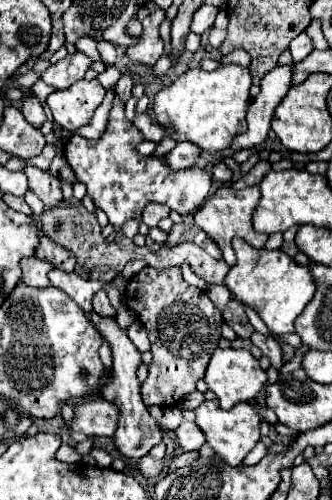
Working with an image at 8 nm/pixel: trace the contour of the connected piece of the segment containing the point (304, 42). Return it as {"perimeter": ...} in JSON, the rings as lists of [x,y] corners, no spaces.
{"perimeter":[[[301,32],[301,34],[299,34],[295,40],[291,40],[291,44],[289,44],[289,52],[291,52],[291,56],[293,56],[293,62],[301,62],[305,56],[311,54],[311,50],[313,50],[313,44],[311,44],[311,40],[307,38],[305,32]]]}

